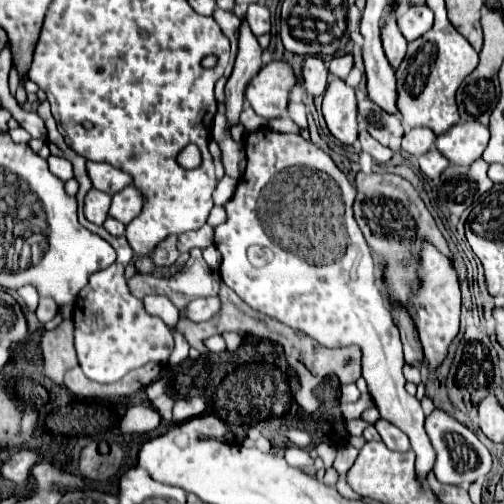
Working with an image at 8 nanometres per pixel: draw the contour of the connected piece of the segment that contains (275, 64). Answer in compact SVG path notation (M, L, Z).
M272 61L250 81L246 99L260 117L272 121L286 113L290 91L296 83L298 79L286 61Z

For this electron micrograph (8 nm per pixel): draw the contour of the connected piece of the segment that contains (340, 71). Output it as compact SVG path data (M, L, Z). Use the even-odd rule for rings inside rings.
M336 55L328 63L329 72L336 77L345 80L354 65L352 55Z

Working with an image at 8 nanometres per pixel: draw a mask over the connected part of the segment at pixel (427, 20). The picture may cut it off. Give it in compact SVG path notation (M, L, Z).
M410 5L402 15L402 35L406 41L414 41L426 33L434 23L434 13L428 5Z

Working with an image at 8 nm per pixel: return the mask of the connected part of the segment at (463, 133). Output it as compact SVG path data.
M478 121L456 123L446 133L436 137L436 149L454 165L472 165L482 157L490 139L488 127Z

